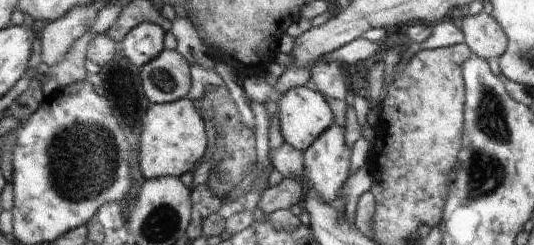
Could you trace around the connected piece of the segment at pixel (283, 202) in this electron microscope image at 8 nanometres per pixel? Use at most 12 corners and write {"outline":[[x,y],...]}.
{"outline":[[288,176],[264,189],[256,207],[267,216],[302,204],[302,181]]}

